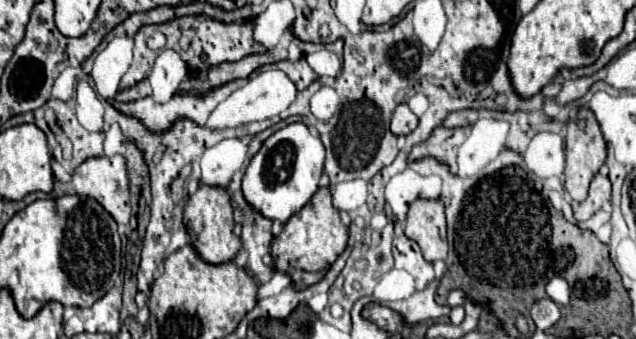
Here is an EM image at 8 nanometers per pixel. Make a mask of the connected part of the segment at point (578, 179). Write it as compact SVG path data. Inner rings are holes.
M580 107L576 119L568 121L566 125L566 189L574 201L584 201L588 197L588 187L592 177L598 173L600 165L606 161L608 145L604 141L604 135L600 131L600 125L594 117L594 113L588 107Z

